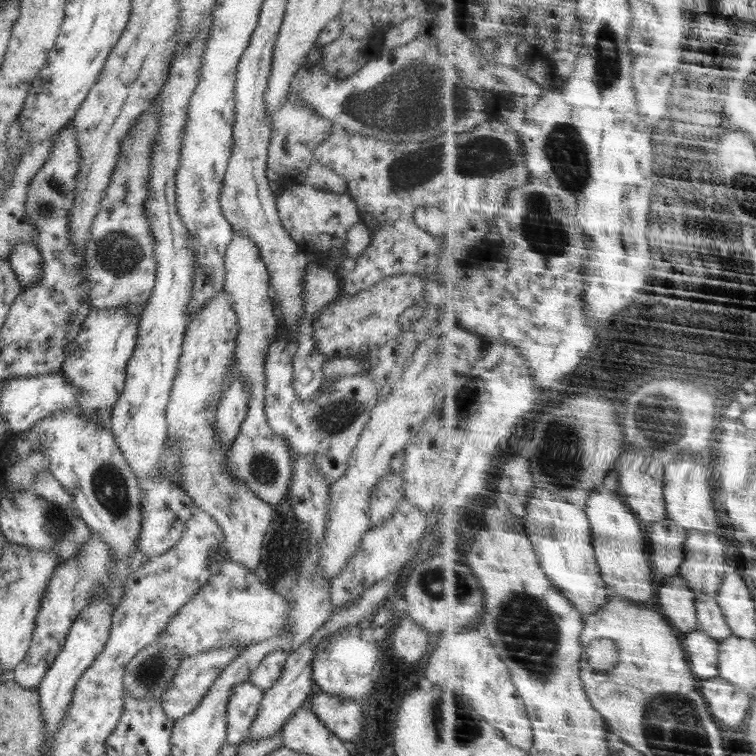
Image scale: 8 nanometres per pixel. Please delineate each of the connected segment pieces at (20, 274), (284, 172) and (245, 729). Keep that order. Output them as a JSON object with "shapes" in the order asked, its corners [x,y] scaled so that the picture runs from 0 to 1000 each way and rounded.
{"shapes":[[[[34,320],[20,323],[11,345],[30,384],[53,373],[57,344],[45,323]]],[[[384,115],[377,131],[370,136],[369,146],[358,156],[360,183],[353,198],[352,233],[364,261],[394,243],[407,243],[444,255],[459,254],[459,241],[455,235],[443,225],[421,214],[414,205],[414,198],[437,180],[442,167],[437,157],[423,153],[401,135]]],[[[329,899],[304,913],[300,931],[300,981],[320,983],[337,954],[349,913],[336,907]]]]}

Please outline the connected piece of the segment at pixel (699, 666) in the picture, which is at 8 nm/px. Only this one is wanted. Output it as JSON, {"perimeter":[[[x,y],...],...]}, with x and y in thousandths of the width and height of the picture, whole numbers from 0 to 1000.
{"perimeter":[[[929,833],[907,841],[905,849],[913,864],[914,882],[923,894],[947,898],[954,892],[954,848]]]}

